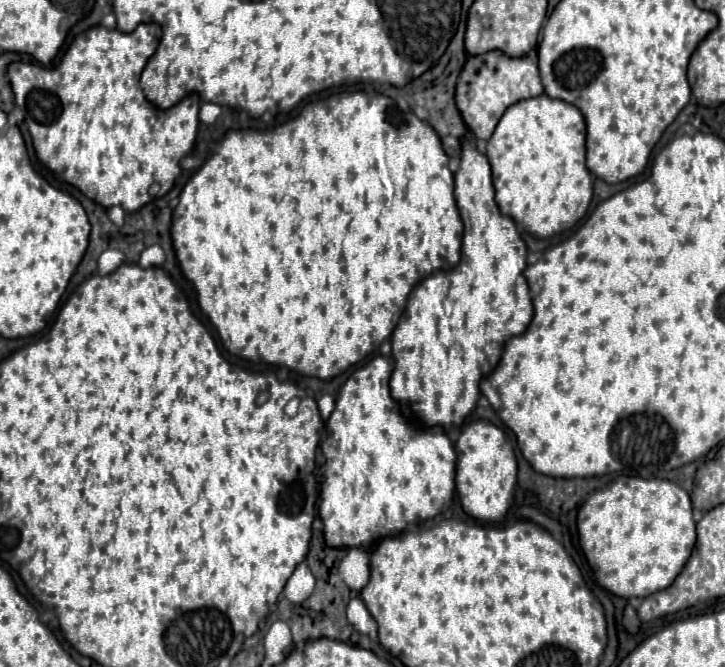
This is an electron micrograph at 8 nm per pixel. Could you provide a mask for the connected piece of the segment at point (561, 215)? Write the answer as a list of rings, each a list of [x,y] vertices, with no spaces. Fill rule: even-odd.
[[[546,93],[514,103],[506,109],[488,139],[486,157],[492,167],[496,203],[504,215],[520,223],[522,231],[538,239],[548,239],[570,231],[586,215],[592,201],[592,175],[586,167],[586,123],[580,109],[572,103],[552,99]]]

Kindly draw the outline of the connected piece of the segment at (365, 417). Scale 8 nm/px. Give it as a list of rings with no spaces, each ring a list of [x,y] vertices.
[[[376,357],[362,369],[356,369],[344,383],[336,409],[326,421],[326,435],[320,443],[326,463],[320,467],[320,519],[324,524],[324,541],[328,547],[370,547],[378,539],[402,533],[410,523],[434,519],[444,513],[456,493],[456,451],[450,439],[436,429],[422,429],[402,417],[398,403],[390,395],[392,359]]]

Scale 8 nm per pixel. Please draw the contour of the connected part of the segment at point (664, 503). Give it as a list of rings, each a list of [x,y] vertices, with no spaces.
[[[618,477],[610,487],[602,489],[602,491],[596,491],[594,495],[590,495],[590,497],[584,501],[584,505],[580,507],[580,529],[578,529],[578,533],[580,533],[580,547],[582,547],[582,551],[584,551],[586,559],[588,559],[588,565],[590,565],[590,569],[592,569],[596,581],[598,581],[604,589],[608,589],[610,593],[614,593],[614,595],[618,595],[618,597],[624,597],[624,599],[628,599],[628,597],[648,597],[648,595],[652,595],[652,593],[656,593],[656,591],[668,589],[668,587],[674,583],[674,579],[680,575],[680,571],[682,571],[682,567],[686,565],[686,561],[690,559],[690,553],[692,553],[694,543],[696,543],[696,523],[694,523],[694,519],[692,519],[692,503],[690,503],[690,497],[688,497],[688,493],[686,493],[682,487],[678,487],[678,485],[674,485],[672,481],[666,481],[666,479]]]

